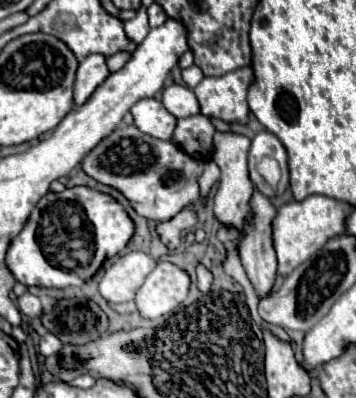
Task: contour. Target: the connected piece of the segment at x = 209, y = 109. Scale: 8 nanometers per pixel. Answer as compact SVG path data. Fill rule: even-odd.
M251 67L235 69L221 77L205 77L193 91L201 105L201 115L215 117L225 123L249 121L247 89L253 85L255 75Z

